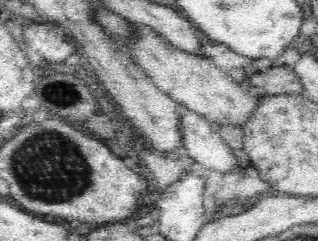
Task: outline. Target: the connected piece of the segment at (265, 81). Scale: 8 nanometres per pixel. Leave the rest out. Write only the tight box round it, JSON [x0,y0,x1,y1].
[247,65,302,95]

